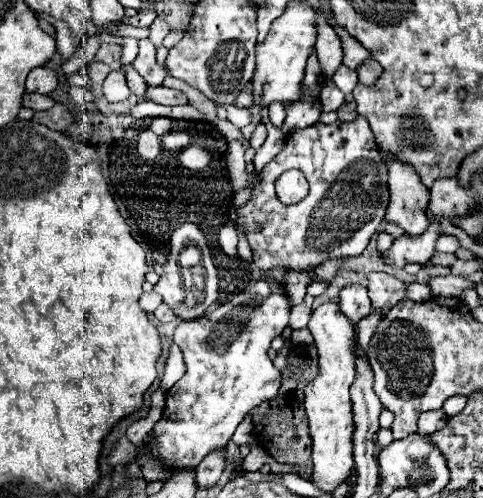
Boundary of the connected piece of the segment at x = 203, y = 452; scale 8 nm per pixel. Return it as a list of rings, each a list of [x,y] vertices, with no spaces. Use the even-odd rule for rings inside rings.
[[[262,277],[248,285],[246,291],[236,293],[232,301],[222,303],[212,313],[196,319],[182,321],[174,331],[174,343],[180,347],[186,363],[182,379],[168,389],[166,407],[160,421],[144,437],[144,447],[162,461],[164,469],[178,471],[196,467],[212,449],[224,447],[244,415],[266,399],[274,399],[280,389],[280,373],[268,357],[268,349],[274,337],[278,337],[290,321],[290,301],[284,291],[284,283],[274,277]]]

